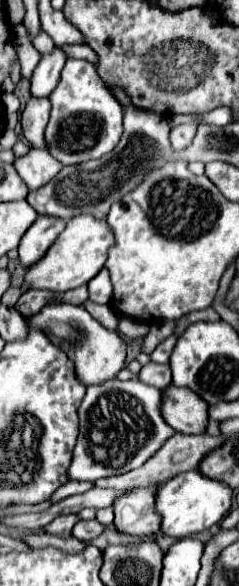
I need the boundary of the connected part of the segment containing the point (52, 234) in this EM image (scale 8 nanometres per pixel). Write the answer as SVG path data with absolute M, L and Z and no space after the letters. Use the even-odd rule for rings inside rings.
M40 215L20 241L18 253L20 253L22 265L24 267L34 265L34 261L38 261L48 251L48 247L56 241L58 233L64 231L64 225L66 225L64 219Z

